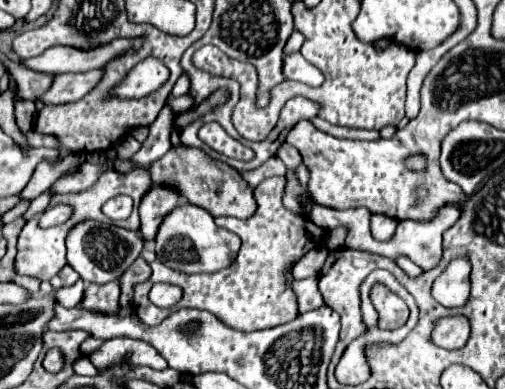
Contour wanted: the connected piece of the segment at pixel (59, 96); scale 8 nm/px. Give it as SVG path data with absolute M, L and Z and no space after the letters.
M104 69L86 71L86 73L62 73L54 79L54 85L40 97L46 105L70 103L88 95L104 77Z

